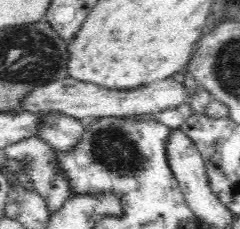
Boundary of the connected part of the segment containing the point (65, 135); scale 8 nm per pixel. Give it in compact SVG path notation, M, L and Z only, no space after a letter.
M40 111L37 135L39 139L54 150L71 151L82 138L84 127L82 121L66 116L59 111Z

